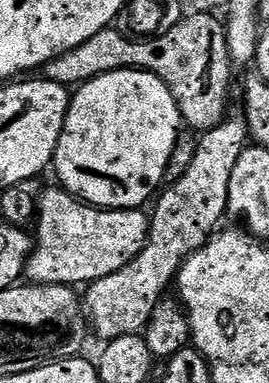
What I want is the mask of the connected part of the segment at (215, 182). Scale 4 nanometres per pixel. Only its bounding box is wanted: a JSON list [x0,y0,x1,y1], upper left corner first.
[83,116,249,342]

